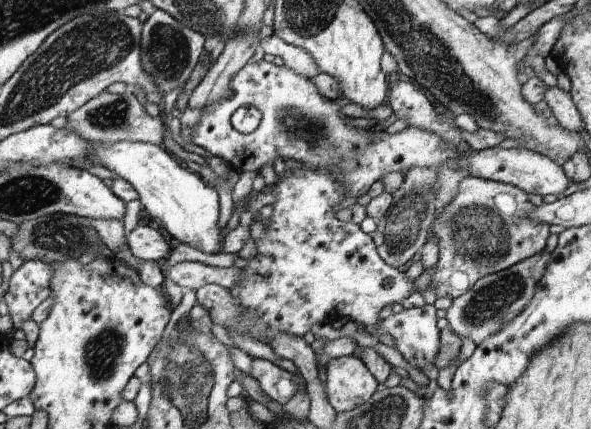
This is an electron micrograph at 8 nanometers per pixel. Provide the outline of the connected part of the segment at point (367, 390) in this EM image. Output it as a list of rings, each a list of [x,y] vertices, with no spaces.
[[[319,337],[310,344],[313,352],[316,355],[317,367],[325,368],[327,375],[327,392],[329,403],[333,406],[336,413],[348,412],[349,410],[359,407],[363,402],[366,402],[381,385],[375,379],[375,376],[367,369],[367,366],[361,361],[357,355],[349,354],[330,359],[325,365],[320,364],[319,353],[326,345],[327,339]]]

